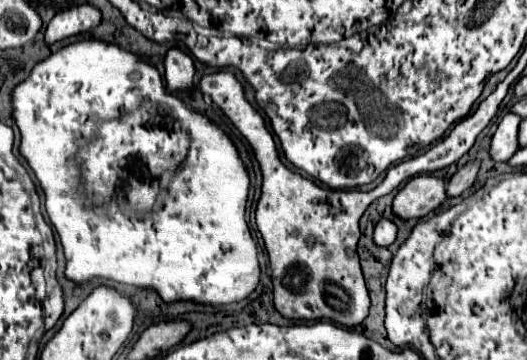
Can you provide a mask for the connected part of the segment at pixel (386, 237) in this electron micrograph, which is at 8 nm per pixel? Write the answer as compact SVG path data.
M381 219L375 227L375 235L373 235L373 241L375 245L379 247L389 247L397 237L397 227L393 225L393 221L387 221L387 219Z

